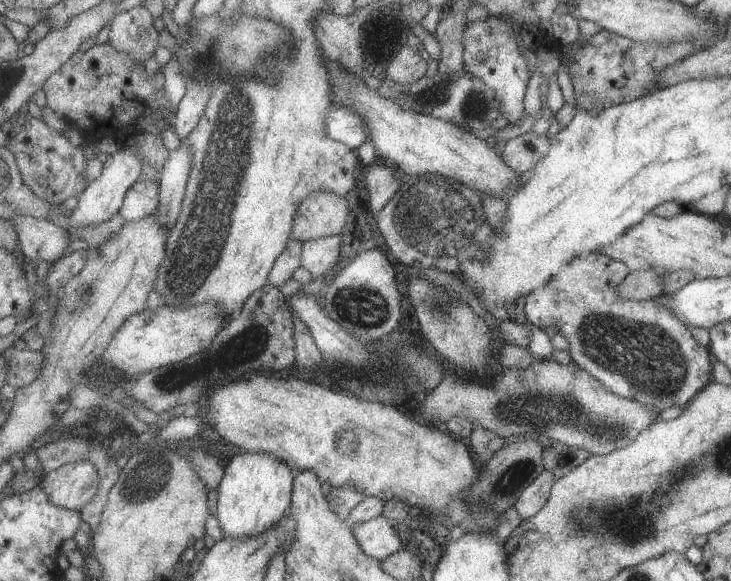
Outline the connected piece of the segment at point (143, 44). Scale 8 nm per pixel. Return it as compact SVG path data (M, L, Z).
M144 6L117 12L108 25L108 41L112 47L126 52L134 61L147 60L160 46L153 17Z

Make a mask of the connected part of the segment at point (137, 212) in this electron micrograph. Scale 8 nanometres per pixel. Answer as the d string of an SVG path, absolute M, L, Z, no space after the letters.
M139 178L125 193L123 204L118 210L124 221L136 221L153 215L158 207L158 186Z

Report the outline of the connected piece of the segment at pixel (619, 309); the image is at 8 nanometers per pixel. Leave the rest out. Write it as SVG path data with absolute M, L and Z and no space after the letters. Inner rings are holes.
M591 251L585 255L573 255L548 280L547 284L541 285L526 296L523 310L524 316L529 322L529 325L533 327L543 329L545 326L555 326L555 328L557 328L556 332L563 336L568 342L568 354L570 355L570 360L576 365L579 365L585 372L588 372L594 379L597 379L608 391L621 397L633 399L646 407L655 409L657 412L672 406L683 409L689 404L695 394L711 381L711 354L709 353L707 346L701 346L693 339L687 326L677 319L675 315L672 315L672 312L668 311L668 308L660 307L653 299L642 301L622 299L618 295L618 286L622 283L622 280L626 277L628 272L628 268L621 261L611 260L609 257L595 251Z

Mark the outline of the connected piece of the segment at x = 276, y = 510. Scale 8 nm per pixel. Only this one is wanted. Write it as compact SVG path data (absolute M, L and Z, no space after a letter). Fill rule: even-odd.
M240 451L231 457L224 468L223 476L217 487L216 519L221 528L221 534L228 539L235 537L250 537L262 535L263 531L274 527L290 508L290 496L294 472L281 459L268 455L263 451L254 453Z

